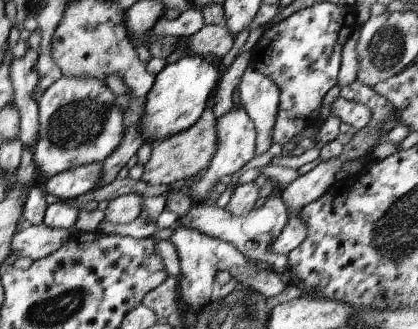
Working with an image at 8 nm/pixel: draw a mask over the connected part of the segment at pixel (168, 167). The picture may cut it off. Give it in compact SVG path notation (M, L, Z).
M213 96L209 98L209 106L203 110L203 116L185 132L171 136L169 140L157 142L151 146L151 156L143 166L141 180L149 186L169 186L175 180L189 180L197 176L199 170L207 170L213 154L217 152L217 118L213 116Z

